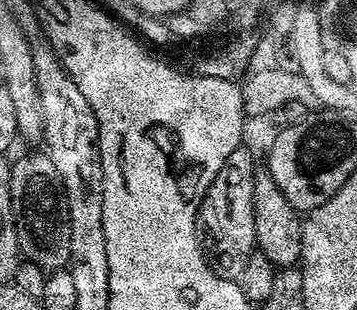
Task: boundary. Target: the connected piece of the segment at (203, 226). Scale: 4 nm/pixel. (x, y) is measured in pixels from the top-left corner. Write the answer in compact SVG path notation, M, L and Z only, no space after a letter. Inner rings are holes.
M240 146L224 158L220 174L208 186L206 197L198 208L198 239L215 272L227 277L242 275L248 258L256 251L256 214L254 213L254 156Z

